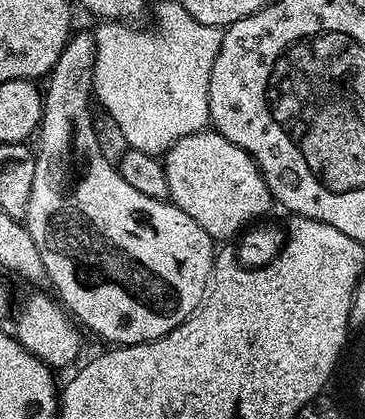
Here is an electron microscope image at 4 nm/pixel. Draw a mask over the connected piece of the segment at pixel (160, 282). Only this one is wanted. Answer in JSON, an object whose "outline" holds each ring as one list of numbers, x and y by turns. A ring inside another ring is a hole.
{"outline":[[73,33,68,42,62,48,62,56,54,64,51,74,47,75,48,90,43,91,44,111,40,117,40,147,35,147,34,157,34,185,30,188,30,204,26,208,23,221,28,227,30,236,34,236,34,244,38,244,38,252,42,252,42,264,46,264,46,272,51,289,56,289,59,301,65,310,81,327,93,330,100,338,105,338,108,344,116,346,137,346,143,342,153,342,162,336,166,336,178,324,182,324,191,314,200,309,209,289,212,277,212,259,214,257,214,239,198,225,182,208,175,206,171,200,151,198,138,188,130,188,126,180,122,180,119,169,106,156,102,156,102,148,98,148,98,136,94,125,94,91,92,89,92,77,94,76,94,56,96,55,95,33]]}

